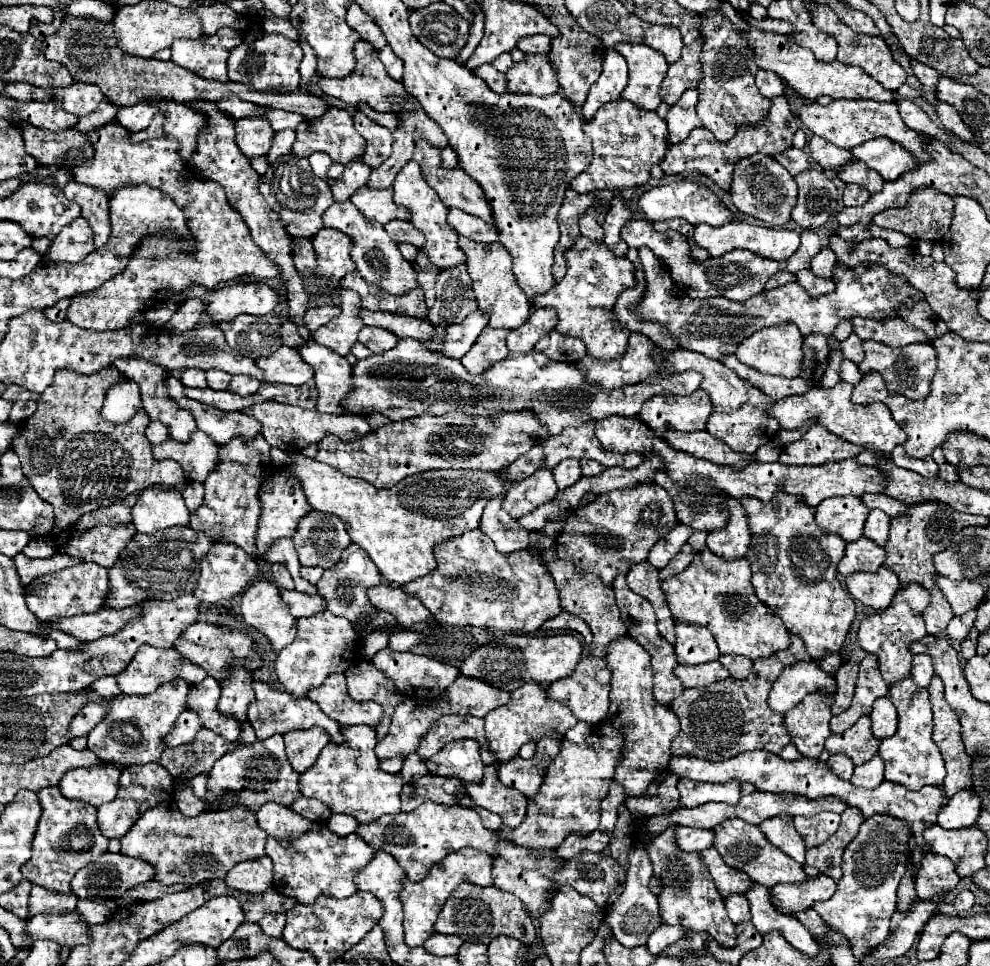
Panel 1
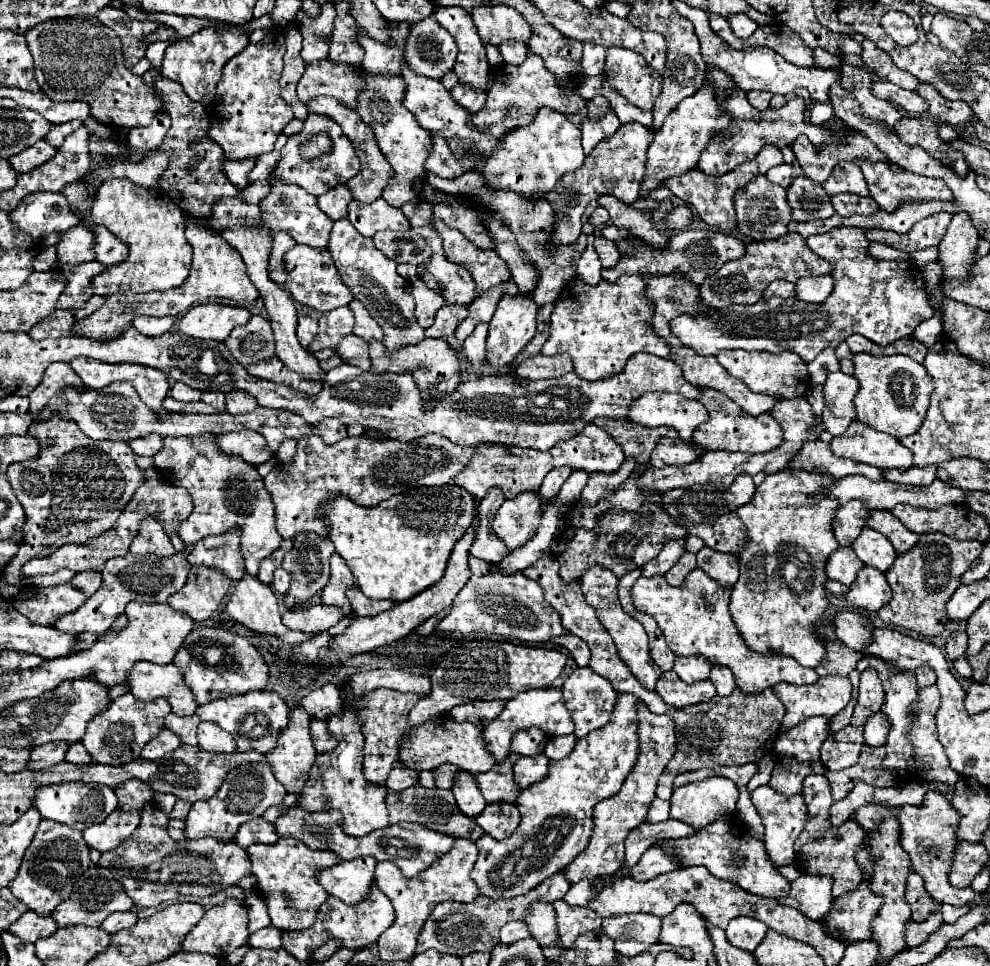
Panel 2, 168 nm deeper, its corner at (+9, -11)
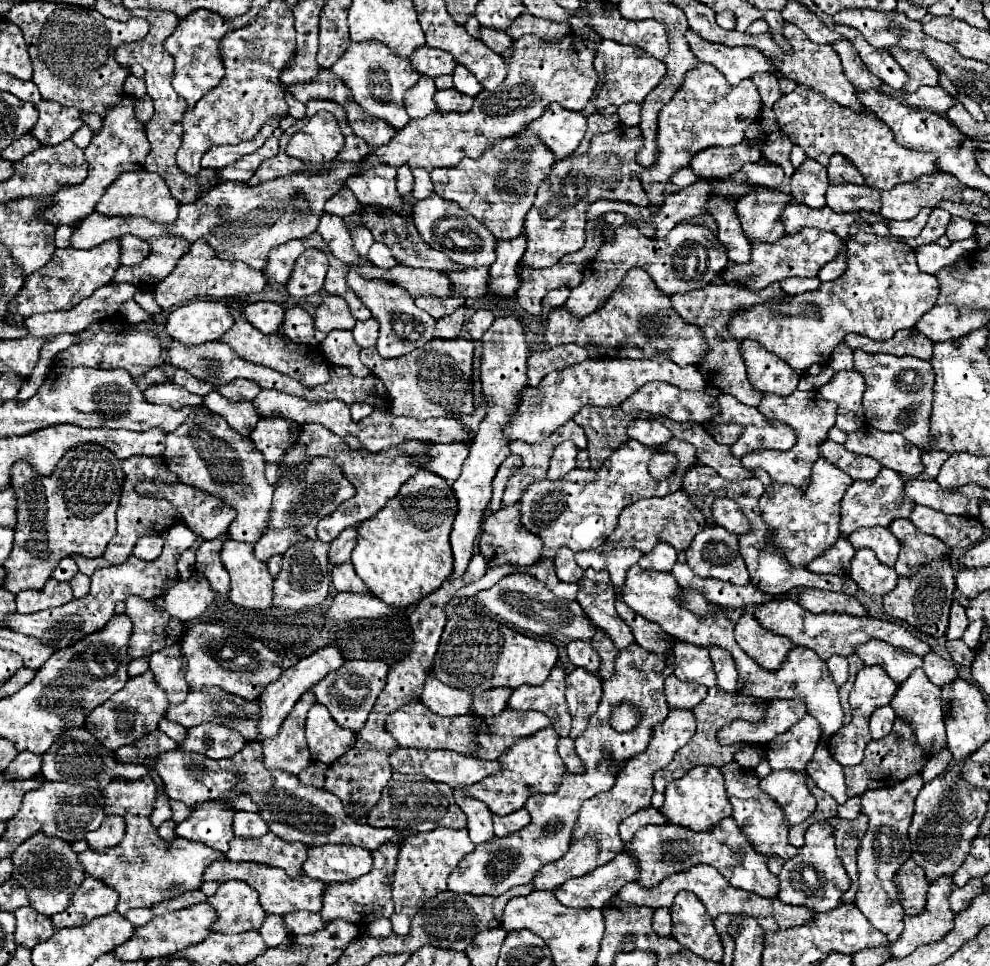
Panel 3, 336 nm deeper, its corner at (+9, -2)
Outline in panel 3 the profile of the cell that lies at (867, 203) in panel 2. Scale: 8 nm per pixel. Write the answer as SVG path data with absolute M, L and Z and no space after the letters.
M829 185L827 189L827 207L835 213L851 213L851 211L871 211L879 213L881 195L867 185Z

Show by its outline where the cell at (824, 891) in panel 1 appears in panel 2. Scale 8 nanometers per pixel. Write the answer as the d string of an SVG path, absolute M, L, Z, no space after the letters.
M799 876L795 882L791 882L793 890L789 896L781 898L781 902L787 902L787 906L793 906L801 914L805 914L811 920L823 920L831 908L831 884L833 880L827 876Z

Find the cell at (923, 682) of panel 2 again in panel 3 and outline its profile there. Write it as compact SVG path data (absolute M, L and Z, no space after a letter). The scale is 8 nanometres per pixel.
M929 651L923 659L925 659L925 661L923 661L923 671L927 673L927 677L929 677L929 681L931 681L933 685L937 685L937 687L947 687L947 685L951 685L953 681L959 679L957 667L955 667L951 661L939 657L937 653Z

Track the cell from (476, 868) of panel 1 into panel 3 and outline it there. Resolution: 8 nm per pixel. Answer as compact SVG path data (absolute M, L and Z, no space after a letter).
M437 827L427 833L415 833L407 835L401 853L397 859L397 869L393 875L393 901L395 901L395 913L391 915L393 933L395 935L407 935L411 921L419 907L431 897L435 897L441 891L447 891L447 877L457 867L457 863L475 849L471 843L467 829L449 829L449 827Z

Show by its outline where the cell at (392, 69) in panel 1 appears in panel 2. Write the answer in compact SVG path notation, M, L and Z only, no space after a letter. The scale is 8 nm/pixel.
M391 22L391 26L395 28L395 48L387 48L387 44L367 40L367 36L357 30L359 42L365 48L361 66L373 76L399 76L399 60L403 60L403 40L407 38L409 24Z

